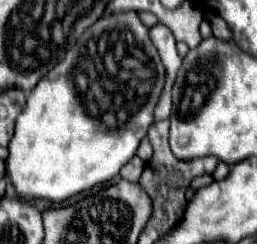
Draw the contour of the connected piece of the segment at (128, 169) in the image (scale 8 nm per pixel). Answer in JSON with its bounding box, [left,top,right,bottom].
[119,156,145,182]

